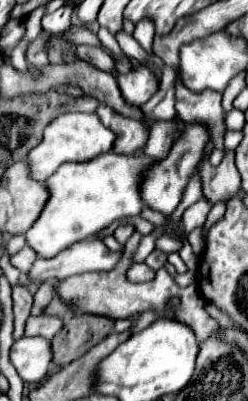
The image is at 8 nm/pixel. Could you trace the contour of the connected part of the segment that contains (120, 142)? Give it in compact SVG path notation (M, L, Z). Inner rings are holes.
M101 105L97 109L97 115L117 135L115 153L129 155L129 153L135 153L135 151L139 151L139 149L145 147L145 143L149 139L149 129L141 121L123 117L121 113L113 111L113 107L109 107L109 105Z

